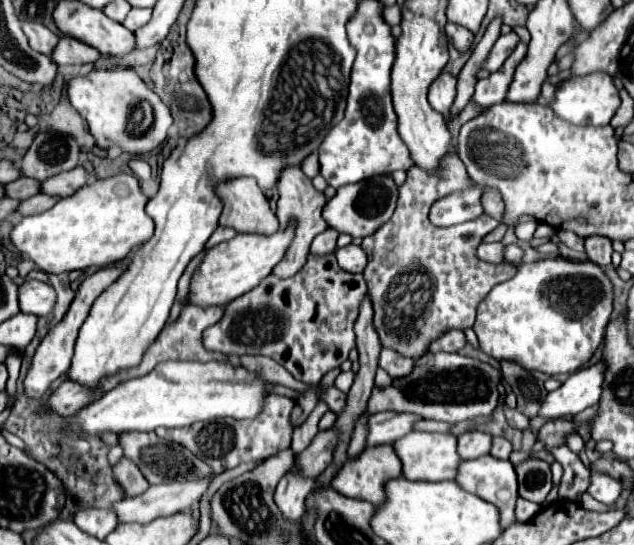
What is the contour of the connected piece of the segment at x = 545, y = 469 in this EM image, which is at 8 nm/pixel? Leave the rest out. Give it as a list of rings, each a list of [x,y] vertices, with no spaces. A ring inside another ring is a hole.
[[[528,457],[520,465],[516,465],[516,475],[518,475],[518,495],[522,499],[542,505],[552,489],[550,465],[542,459]]]

